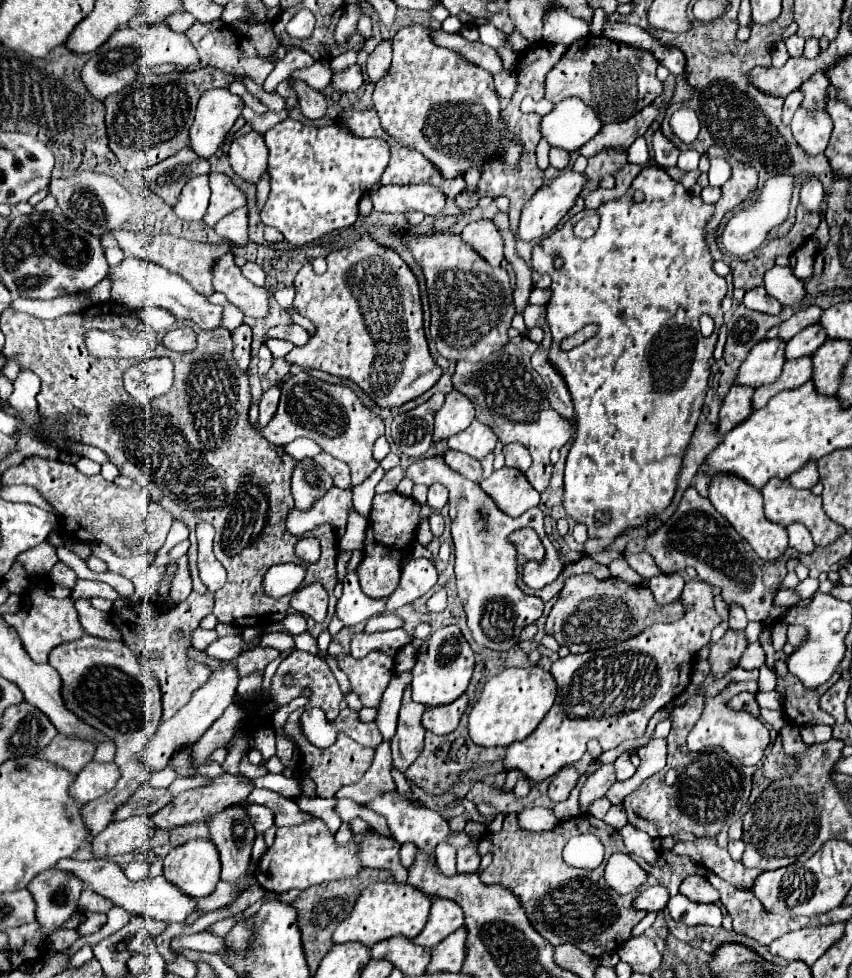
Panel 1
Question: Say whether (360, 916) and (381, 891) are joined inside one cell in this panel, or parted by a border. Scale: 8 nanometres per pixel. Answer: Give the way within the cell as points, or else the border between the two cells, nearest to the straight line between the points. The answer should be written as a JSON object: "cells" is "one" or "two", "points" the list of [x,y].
{"cells":"one","points":[[372,916]]}

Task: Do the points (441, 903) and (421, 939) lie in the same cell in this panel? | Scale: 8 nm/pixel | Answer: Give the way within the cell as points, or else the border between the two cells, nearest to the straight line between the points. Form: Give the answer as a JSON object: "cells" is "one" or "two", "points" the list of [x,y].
{"cells":"one","points":[[422,938]]}

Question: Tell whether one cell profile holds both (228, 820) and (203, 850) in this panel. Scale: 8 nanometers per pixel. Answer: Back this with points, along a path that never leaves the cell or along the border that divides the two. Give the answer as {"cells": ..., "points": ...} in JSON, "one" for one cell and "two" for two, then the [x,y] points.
{"cells":"two","points":[[211,841],[216,845],[216,848],[218,849],[218,854],[220,855],[221,881]]}

